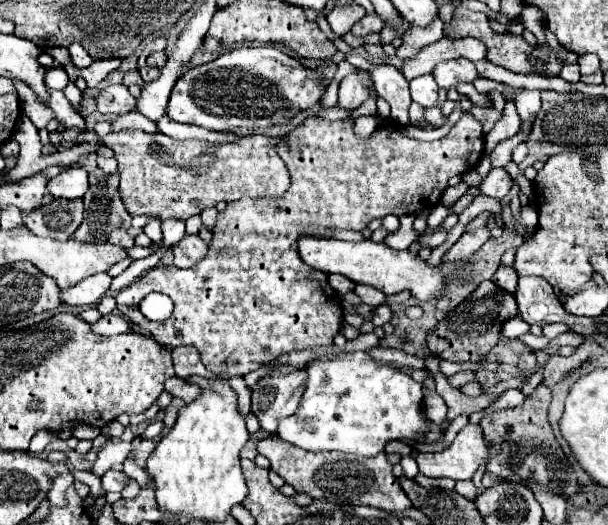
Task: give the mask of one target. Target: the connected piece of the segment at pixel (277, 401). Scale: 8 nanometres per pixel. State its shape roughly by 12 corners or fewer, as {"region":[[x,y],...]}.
{"region":[[306,370],[264,376],[252,388],[252,412],[274,434],[296,412]]}

